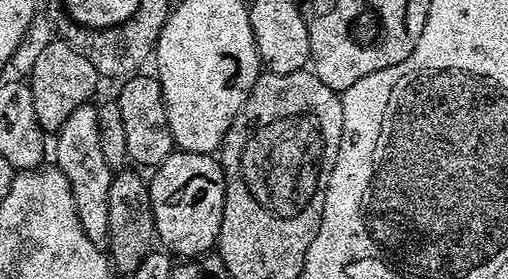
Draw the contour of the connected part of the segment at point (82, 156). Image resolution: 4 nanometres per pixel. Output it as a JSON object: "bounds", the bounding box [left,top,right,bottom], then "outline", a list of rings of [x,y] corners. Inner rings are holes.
{"bounds":[55,104,114,248],"outline":[[[85,104],[79,106],[70,114],[70,120],[58,131],[56,138],[55,169],[61,170],[70,184],[70,192],[74,196],[74,208],[78,212],[78,224],[82,224],[82,232],[94,240],[94,244],[104,248],[108,244],[110,232],[110,184],[114,177],[113,167],[109,166],[106,156],[102,156],[102,140],[98,140],[98,109],[95,105]]]}

